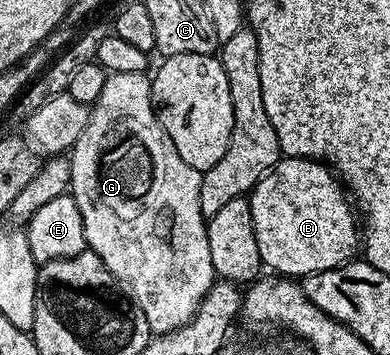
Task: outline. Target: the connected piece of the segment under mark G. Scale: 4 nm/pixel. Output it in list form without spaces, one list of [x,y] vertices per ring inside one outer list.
[[[146,73],[107,74],[104,93],[100,93],[100,97],[90,107],[88,125],[84,125],[84,133],[80,133],[80,137],[75,141],[68,155],[72,169],[69,194],[74,196],[76,205],[80,205],[80,217],[84,217],[84,237],[87,248],[98,254],[100,261],[104,261],[107,269],[125,288],[134,304],[144,313],[151,332],[154,335],[169,335],[171,331],[180,329],[188,323],[196,314],[199,305],[205,301],[206,294],[216,281],[216,276],[212,265],[212,249],[208,249],[207,220],[203,219],[200,209],[201,174],[196,169],[192,169],[192,165],[185,163],[180,153],[176,153],[176,145],[172,145],[172,137],[168,137],[165,129],[160,125],[158,115],[154,111],[154,98],[150,96],[151,82],[151,76]]]

